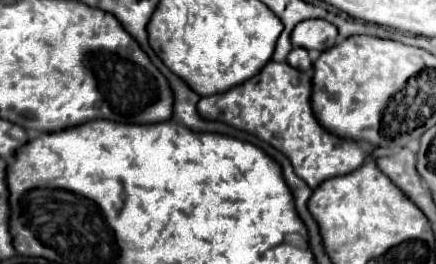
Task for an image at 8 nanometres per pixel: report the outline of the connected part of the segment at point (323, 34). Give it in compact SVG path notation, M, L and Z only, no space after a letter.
M306 19L294 27L290 41L296 47L326 51L338 43L338 29L322 19Z

